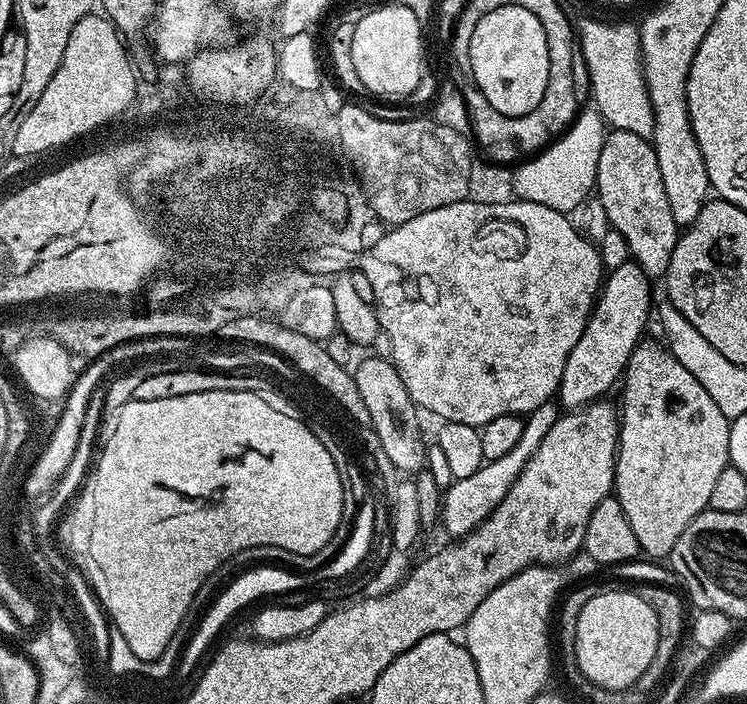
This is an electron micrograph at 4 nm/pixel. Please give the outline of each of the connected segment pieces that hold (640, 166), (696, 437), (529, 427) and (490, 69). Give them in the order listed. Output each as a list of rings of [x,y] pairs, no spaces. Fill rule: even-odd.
[[[612,130],[605,135],[604,145],[602,146],[602,154],[598,154],[598,170],[596,171],[595,195],[600,195],[600,208],[604,211],[604,216],[609,221],[611,227],[618,230],[618,234],[622,234],[622,238],[626,238],[626,246],[628,247],[628,255],[635,263],[642,266],[642,270],[650,278],[663,277],[670,266],[670,254],[674,254],[674,246],[678,235],[678,225],[674,222],[674,214],[670,214],[670,202],[666,198],[666,186],[662,186],[662,174],[658,170],[658,158],[654,154],[651,143],[645,137],[638,134],[630,134],[630,130]]]
[[[641,339],[630,354],[622,377],[624,401],[619,401],[620,443],[616,446],[616,483],[614,495],[626,514],[626,522],[634,529],[641,553],[671,557],[682,530],[708,508],[710,494],[722,470],[730,466],[730,430],[728,417],[718,410],[718,402],[702,390],[702,382],[678,362],[663,343]]]
[[[555,399],[547,400],[536,407],[524,420],[522,435],[518,443],[509,453],[500,455],[499,458],[487,461],[482,467],[468,478],[455,480],[445,489],[441,497],[440,524],[450,534],[449,537],[459,538],[472,532],[497,508],[498,502],[509,492],[510,486],[517,480],[518,474],[526,466],[526,462],[533,457],[534,451],[546,438],[550,427],[554,426],[560,415],[559,403]]]
[[[500,8],[500,12],[492,12],[492,16],[488,16],[480,28],[476,28],[476,40],[472,40],[472,64],[476,64],[476,80],[480,80],[480,91],[499,113],[508,116],[528,115],[542,101],[547,70],[554,63],[553,57],[548,57],[549,40],[548,31],[540,32],[540,24],[536,24],[528,12],[520,12],[520,8]]]

